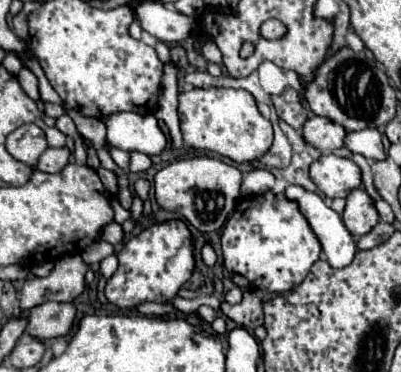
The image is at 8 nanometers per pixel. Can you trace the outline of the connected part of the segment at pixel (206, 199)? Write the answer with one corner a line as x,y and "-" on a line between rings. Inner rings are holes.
194,157
194,159
180,159
154,175
154,197
156,203
166,209
180,213
192,227
198,231
210,233
218,231
238,199
238,187
242,181
242,173
214,157

